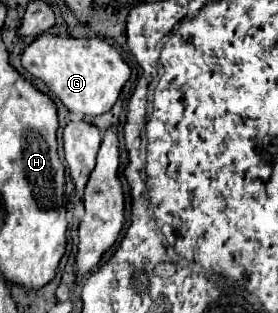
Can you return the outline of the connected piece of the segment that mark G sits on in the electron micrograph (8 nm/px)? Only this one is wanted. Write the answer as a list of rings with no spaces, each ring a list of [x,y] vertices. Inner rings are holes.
[[[41,33],[25,49],[21,63],[33,77],[45,81],[45,85],[69,107],[69,111],[83,113],[85,117],[107,113],[131,77],[129,65],[103,39],[77,39],[71,35],[59,37],[55,33]]]

